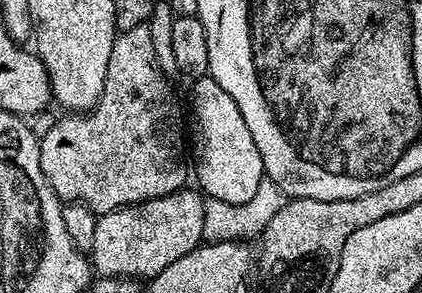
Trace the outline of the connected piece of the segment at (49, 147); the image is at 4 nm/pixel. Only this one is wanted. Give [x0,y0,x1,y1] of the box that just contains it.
[39,24,190,215]

